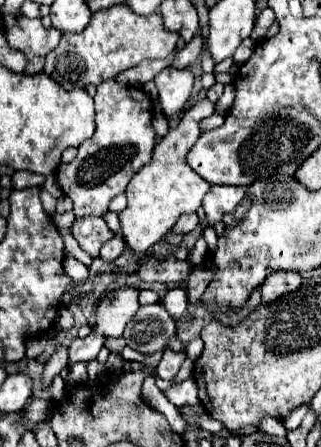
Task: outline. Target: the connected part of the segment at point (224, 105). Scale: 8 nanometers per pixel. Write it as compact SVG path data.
M227 85L225 93L223 93L221 101L219 101L219 109L217 109L217 113L221 113L221 115L227 115L227 111L229 111L229 109L231 109L231 105L233 105L233 97L235 97L233 85Z

